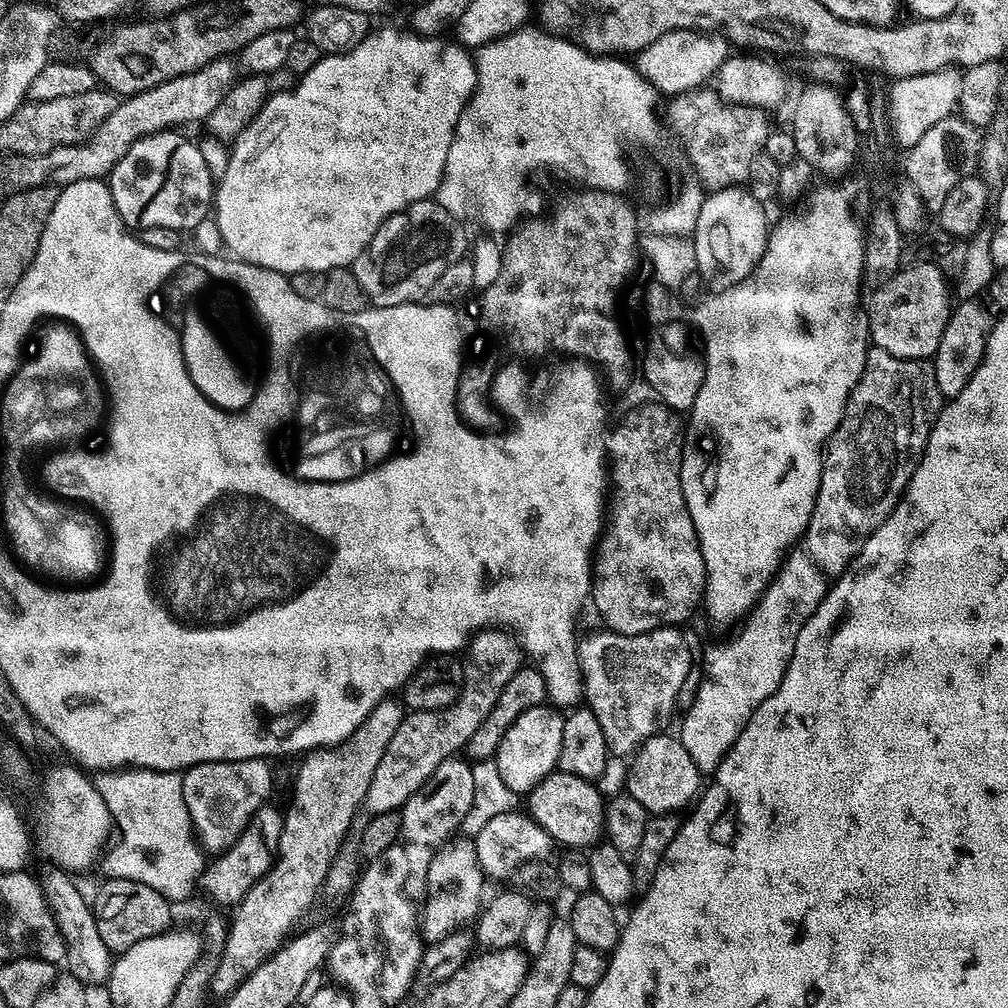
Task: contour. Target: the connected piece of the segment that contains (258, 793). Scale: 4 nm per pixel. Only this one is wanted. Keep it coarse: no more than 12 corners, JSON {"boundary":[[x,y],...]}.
{"boundary":[[219,760],[183,773],[208,854],[230,847],[272,792],[269,761]]}

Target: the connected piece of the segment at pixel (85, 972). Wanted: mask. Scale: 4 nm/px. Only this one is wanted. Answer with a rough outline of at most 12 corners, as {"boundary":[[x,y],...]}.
{"boundary":[[55,866],[40,889],[64,939],[64,960],[86,986],[103,985],[114,954],[89,897]]}

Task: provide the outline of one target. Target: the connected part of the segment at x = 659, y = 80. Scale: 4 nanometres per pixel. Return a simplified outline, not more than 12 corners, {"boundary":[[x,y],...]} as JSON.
{"boundary":[[676,28],[635,57],[657,93],[705,87],[727,39]]}

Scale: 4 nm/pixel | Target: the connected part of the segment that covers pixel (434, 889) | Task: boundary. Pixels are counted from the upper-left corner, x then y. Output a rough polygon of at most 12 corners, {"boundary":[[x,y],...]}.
{"boundary":[[475,839],[434,854],[422,936],[435,942],[475,921],[486,875]]}

